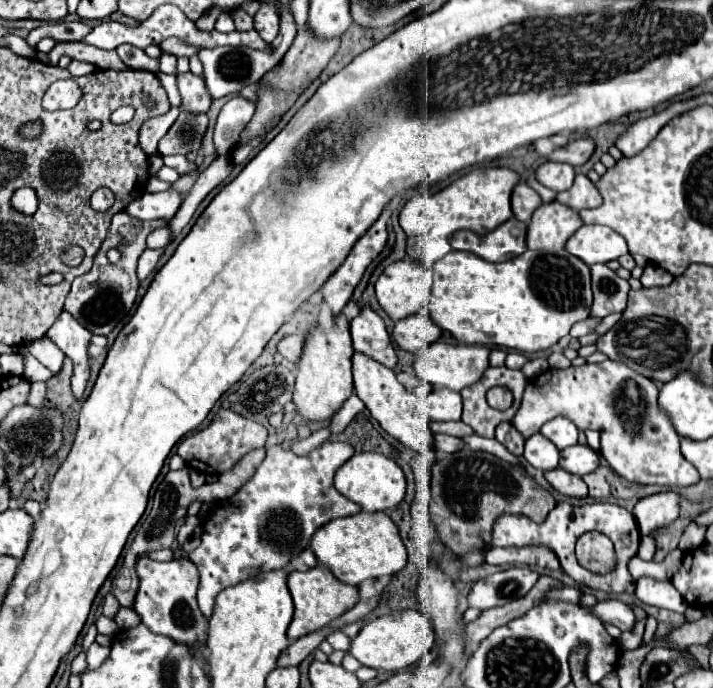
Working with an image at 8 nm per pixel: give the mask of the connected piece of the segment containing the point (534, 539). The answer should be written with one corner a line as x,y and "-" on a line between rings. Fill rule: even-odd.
558,503
546,523
538,525
532,523
532,519
528,519
526,515
502,515
500,519
496,519
494,529
492,529
492,547
526,547
526,545
544,545
550,551
556,553
562,571
566,575
570,575
576,583
584,583
592,589
600,589
604,593
632,593
636,589
636,581
632,579
632,575
628,573
626,565
628,561
636,555
638,551
638,543
640,543
640,529
634,521
634,515
630,511
626,511
620,505
614,503
588,503
582,507
572,507
570,503
-
586,531
600,531
604,535
608,535
616,547
616,567
614,571
606,573
606,575
598,575
592,573
588,569
584,569
574,555
574,543
576,539
586,533

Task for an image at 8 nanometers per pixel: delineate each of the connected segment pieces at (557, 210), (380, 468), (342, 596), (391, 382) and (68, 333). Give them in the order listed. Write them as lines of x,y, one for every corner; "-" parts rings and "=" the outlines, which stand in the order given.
558,201
540,205
528,223
528,249
560,251
566,241
584,225
576,209
=
356,453
350,461
346,461
336,477
334,487
350,501
358,503
364,511
386,511
396,507
406,495
406,477
396,461
388,459
380,453
=
316,565
308,571
292,571
288,575
288,589
294,599
294,619
288,627
288,639
300,639
308,633
328,627
336,617
344,615
358,603
358,587
338,581
332,571
324,565
=
354,351
354,355
352,355
352,375
354,375
356,395
364,401
370,415
382,425
382,429
388,435
392,435
396,441
404,443
406,447
410,447
414,451
420,451
420,453
434,451
434,447
432,447
434,439
432,439
432,431
428,427
430,419
414,415
414,395
398,383
396,373
392,369
388,369
386,365
370,359
364,353
=
62,311
58,321
48,329
48,337
68,355
74,363
72,373
72,395
76,399
82,397
88,377
90,377
90,355
88,345
92,339
92,333
82,327
68,311

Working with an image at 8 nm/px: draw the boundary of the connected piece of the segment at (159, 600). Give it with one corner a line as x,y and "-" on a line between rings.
148,555
140,557
136,563
136,573
140,577
140,587
134,597
132,609
140,615
140,621
154,633
170,637
174,643
190,645
198,649
208,641
208,619
198,609
196,591
200,583
200,573
190,563
190,559
180,557
174,561
154,561

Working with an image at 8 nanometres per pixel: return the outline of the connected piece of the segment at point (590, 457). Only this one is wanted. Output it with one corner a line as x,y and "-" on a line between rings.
580,443
562,449
560,457
562,457
560,465
566,471
580,475
580,477
586,473
592,473
600,465
600,455
594,449
590,449
588,445
580,445

